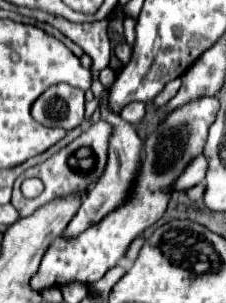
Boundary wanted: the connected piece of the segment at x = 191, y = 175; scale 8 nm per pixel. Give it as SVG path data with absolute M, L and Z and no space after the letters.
M197 156L197 160L193 160L193 164L189 164L189 168L185 168L181 180L177 180L177 184L173 184L173 188L189 190L189 188L201 184L205 174L207 174L207 160L205 160L205 156Z

